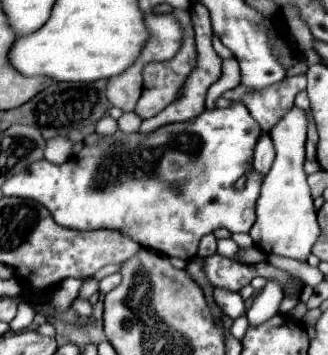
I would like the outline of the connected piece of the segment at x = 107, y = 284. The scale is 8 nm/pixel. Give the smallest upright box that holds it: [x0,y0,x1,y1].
[98,274,120,294]

